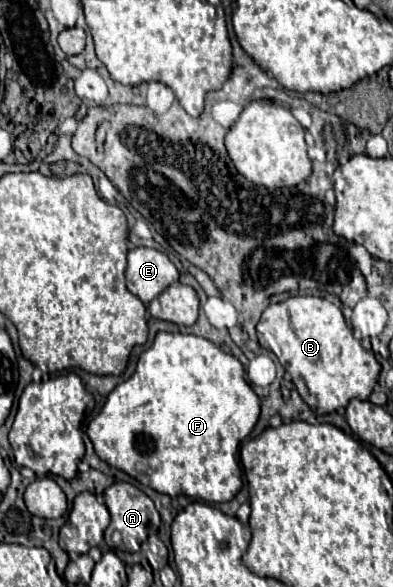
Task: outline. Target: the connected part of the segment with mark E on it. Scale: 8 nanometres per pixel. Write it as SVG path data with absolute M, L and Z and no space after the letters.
M148 247L128 251L126 287L130 293L150 303L162 289L178 281L178 269L166 253Z

